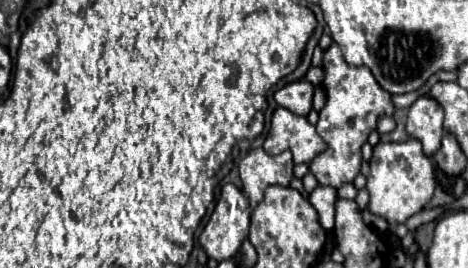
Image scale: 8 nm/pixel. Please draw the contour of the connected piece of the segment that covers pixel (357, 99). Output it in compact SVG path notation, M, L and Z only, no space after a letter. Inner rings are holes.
M336 43L324 49L324 79L322 85L326 89L326 105L320 111L316 131L326 141L328 149L318 153L310 163L310 173L318 179L320 185L328 185L340 189L344 183L352 183L360 173L362 165L362 145L368 141L368 135L376 129L376 123L382 115L394 113L394 103L390 93L386 93L372 71L366 67L352 67L344 61L342 51Z

